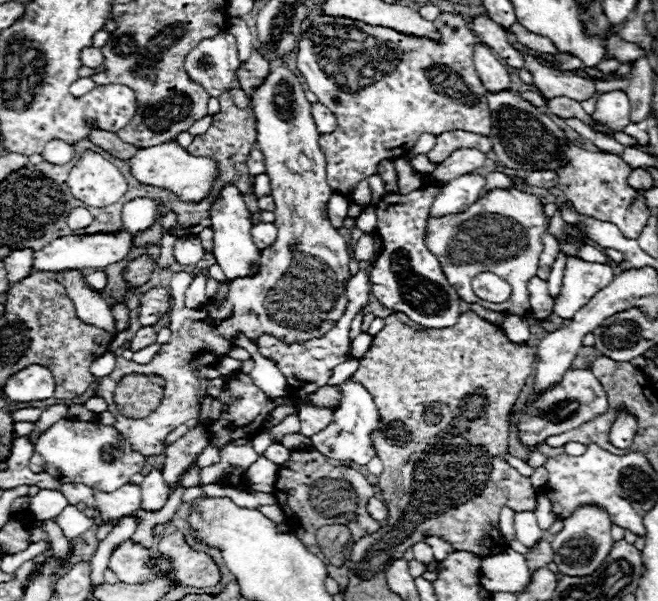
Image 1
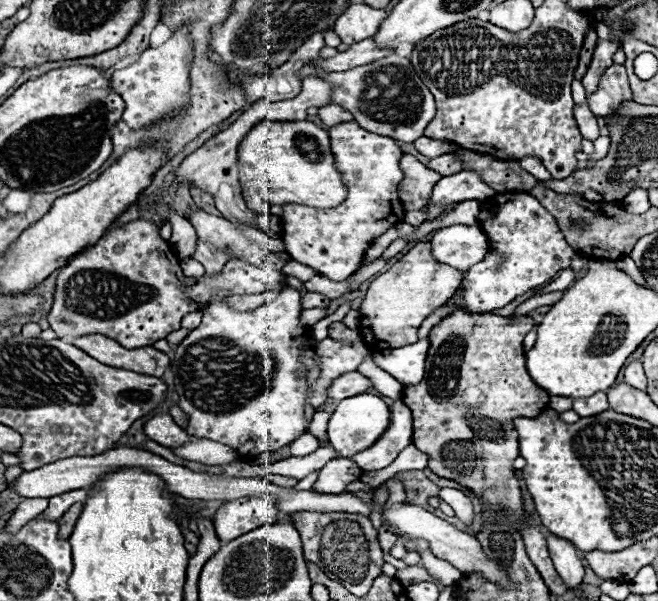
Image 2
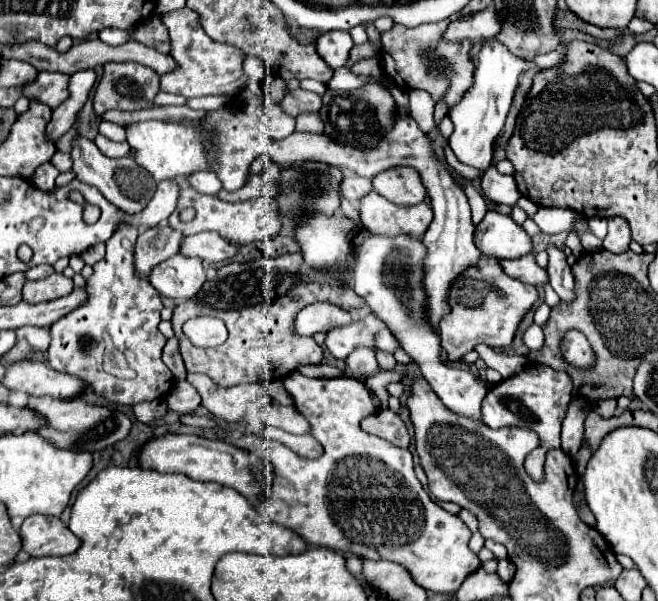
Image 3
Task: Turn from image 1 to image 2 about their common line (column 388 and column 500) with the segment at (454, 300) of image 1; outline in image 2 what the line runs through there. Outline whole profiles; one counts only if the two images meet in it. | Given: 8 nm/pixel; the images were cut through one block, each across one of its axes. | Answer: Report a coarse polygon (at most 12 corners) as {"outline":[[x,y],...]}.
{"outline":[[527,192],[496,194],[478,222],[490,240],[454,300],[420,324],[456,310],[504,308],[576,254]]}

